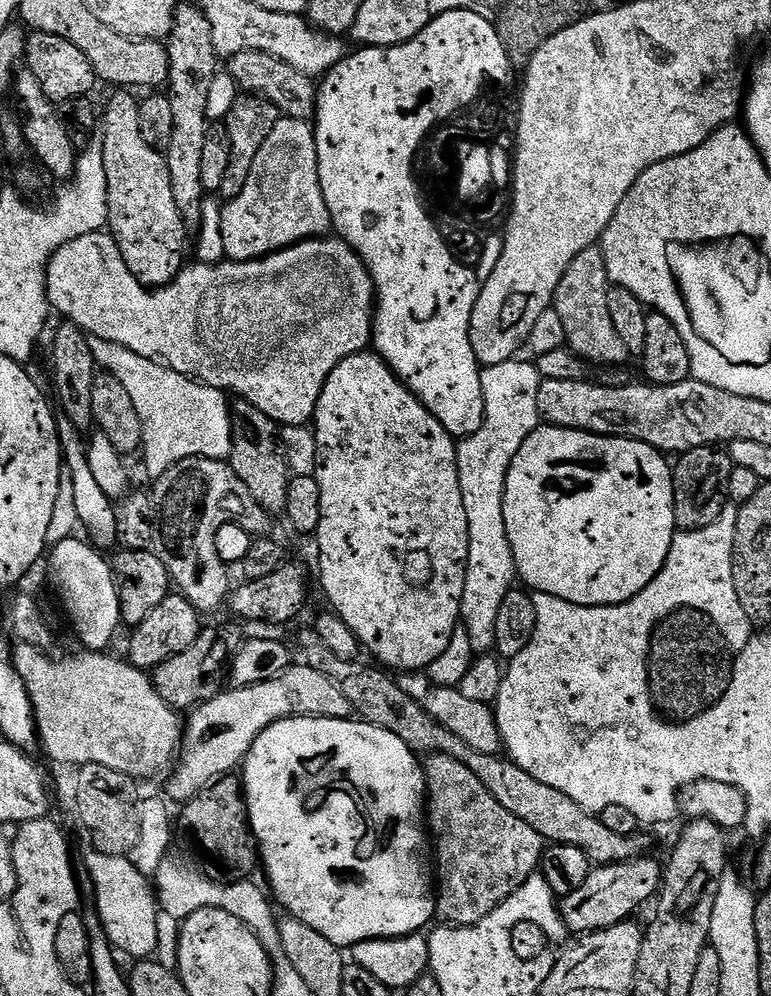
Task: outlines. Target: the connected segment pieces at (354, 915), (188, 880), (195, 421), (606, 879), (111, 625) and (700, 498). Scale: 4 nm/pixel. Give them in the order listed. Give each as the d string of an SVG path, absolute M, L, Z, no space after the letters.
M295 716L274 722L254 742L254 746L244 757L242 765L242 783L244 798L248 802L248 820L252 824L252 835L256 838L258 860L262 872L268 875L272 883L271 895L276 895L275 903L285 909L287 915L295 920L306 922L310 930L318 930L322 938L330 938L342 950L370 939L394 939L423 933L433 923L436 916L436 893L434 891L434 860L430 855L430 836L426 831L426 785L424 770L417 753L390 734L373 724L365 724L359 718L339 720L338 718L314 718L313 716Z
M170 854L164 859L154 877L157 901L163 913L165 910L170 917L176 919L176 922L182 922L190 914L200 909L226 910L230 914L234 914L234 918L238 918L238 922L242 922L259 938L269 956L276 958L281 955L278 916L275 916L272 910L273 905L266 892L266 897L264 897L263 890L255 884L255 879L239 880L233 884L220 880L212 882L184 859L174 856L174 854Z
M90 339L90 350L96 359L97 369L107 375L118 378L122 386L126 386L126 394L134 398L134 410L140 419L140 438L142 453L144 452L144 468L158 478L166 470L170 470L178 462L186 458L201 456L211 460L228 460L232 454L232 417L230 415L230 400L219 388L211 388L192 380L189 376L178 374L164 364L156 364L153 360L142 358L142 354L134 354L114 342Z
M645 854L621 864L593 867L586 882L582 882L582 886L578 886L574 894L563 897L559 905L565 929L569 933L587 934L631 921L635 917L632 915L660 891L662 864L661 861L651 860L650 857L651 855Z
M73 538L58 542L51 549L48 560L48 576L60 595L60 604L72 619L72 628L85 649L104 652L107 644L122 628L120 618L120 592L116 589L116 578L111 563L104 561L103 551L96 551L87 539Z
M719 447L699 448L683 453L675 461L672 481L674 482L674 518L677 529L692 532L695 528L710 526L722 514L730 502L730 474L733 470L732 459L727 451Z

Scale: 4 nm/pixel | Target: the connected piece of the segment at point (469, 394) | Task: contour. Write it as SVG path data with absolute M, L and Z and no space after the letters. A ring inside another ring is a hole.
M450 10L441 16L433 16L414 39L407 40L404 44L396 44L393 48L361 47L356 51L360 52L354 53L353 56L352 53L347 55L335 67L325 72L318 84L314 131L318 150L318 178L322 182L322 194L330 210L335 235L345 240L362 258L376 287L376 319L372 334L375 355L383 358L392 367L393 374L423 402L426 410L430 410L430 414L434 414L438 422L442 422L444 429L453 438L463 438L477 432L484 421L484 395L480 381L482 365L474 358L474 346L470 346L470 318L474 314L474 306L478 302L480 292L476 289L476 276L472 276L472 272L464 272L464 268L456 268L456 264L448 260L448 252L440 248L440 240L436 240L432 225L427 225L428 219L424 217L424 211L416 201L416 188L412 188L408 160L412 157L412 148L416 148L416 140L424 136L424 128L428 128L432 120L437 120L440 116L448 116L448 112L452 112L452 108L460 108L460 104L468 104L468 100L476 96L476 88L480 88L480 84L486 78L511 81L514 76L512 73L514 65L498 38L495 23L470 10Z

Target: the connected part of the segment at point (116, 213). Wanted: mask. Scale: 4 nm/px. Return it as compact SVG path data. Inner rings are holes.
M128 90L113 91L108 105L102 108L102 136L104 144L99 145L106 168L106 190L108 191L108 228L118 250L134 278L145 288L165 288L185 267L184 236L186 229L184 219L174 202L174 190L170 187L170 170L163 151L157 150L142 138L142 126L138 126L140 106L135 96Z

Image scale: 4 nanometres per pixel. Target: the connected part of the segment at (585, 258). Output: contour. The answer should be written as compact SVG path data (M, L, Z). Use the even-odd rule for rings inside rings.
M599 247L587 248L566 266L566 274L562 274L562 282L558 282L558 290L554 307L558 318L562 318L562 326L566 329L565 345L575 356L581 356L589 365L624 366L630 360L626 350L626 342L614 330L614 322L610 318L610 309L606 303L610 281L606 262Z

